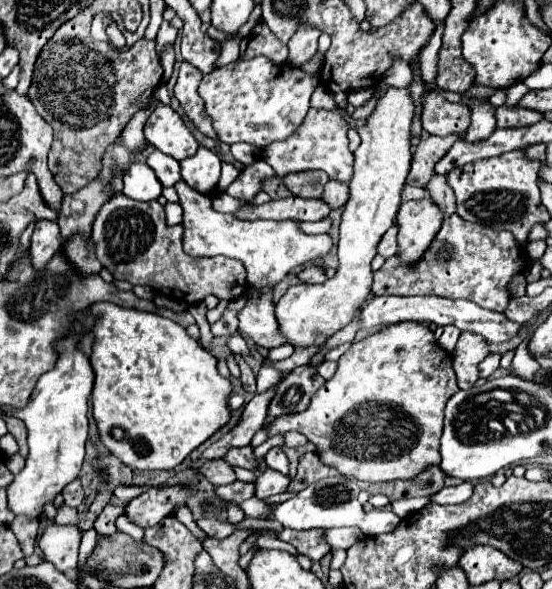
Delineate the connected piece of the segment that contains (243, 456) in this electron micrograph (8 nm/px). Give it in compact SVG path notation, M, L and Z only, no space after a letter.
M237 447L237 449L231 449L227 455L225 455L225 461L233 467L243 467L243 469L249 469L249 471L255 471L257 469L257 461L255 461L255 455L253 455L253 447Z

